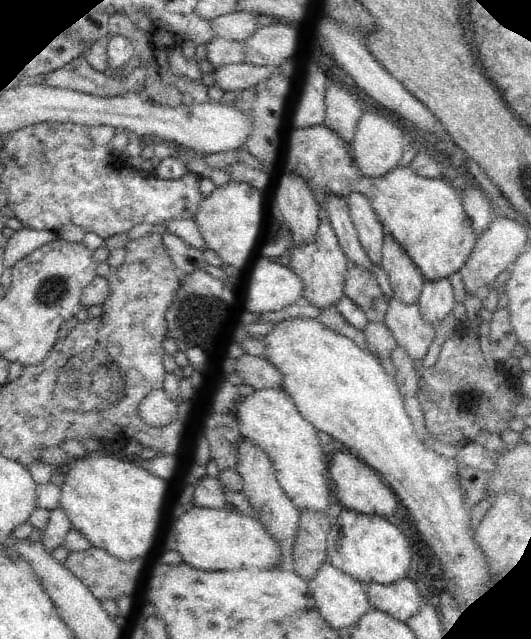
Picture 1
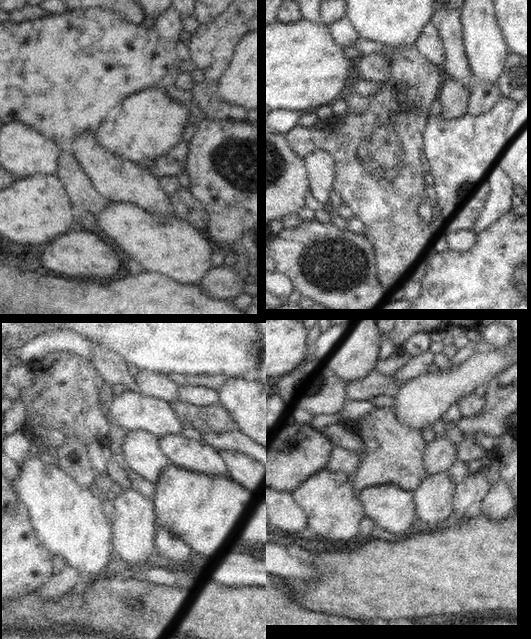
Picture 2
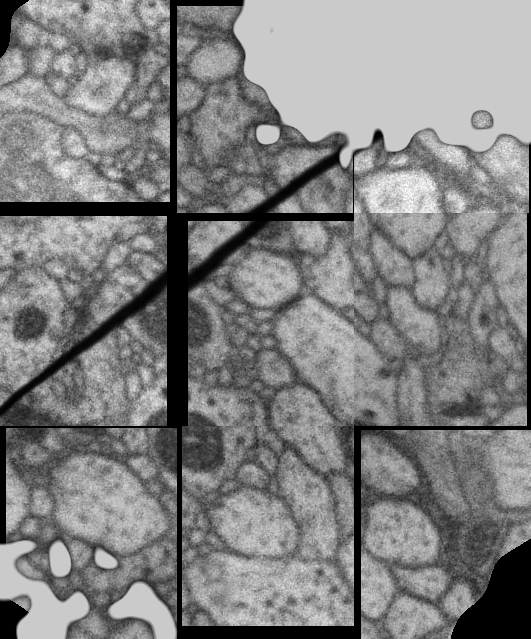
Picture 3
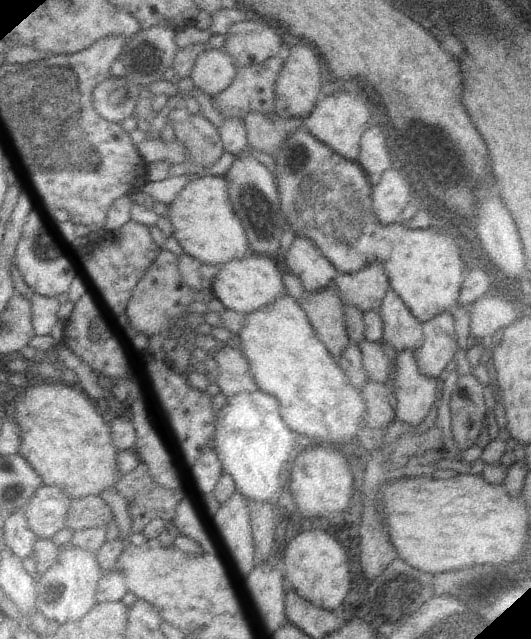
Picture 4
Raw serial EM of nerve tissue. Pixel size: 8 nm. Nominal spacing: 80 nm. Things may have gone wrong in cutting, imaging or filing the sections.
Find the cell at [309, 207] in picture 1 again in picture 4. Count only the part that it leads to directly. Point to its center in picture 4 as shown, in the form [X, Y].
[304, 261]

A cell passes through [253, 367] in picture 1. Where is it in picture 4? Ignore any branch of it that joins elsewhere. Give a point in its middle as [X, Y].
[233, 376]

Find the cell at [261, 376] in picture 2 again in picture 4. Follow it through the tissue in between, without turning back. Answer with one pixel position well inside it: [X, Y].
[246, 285]

